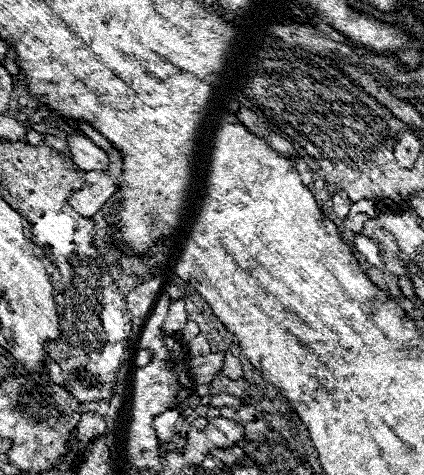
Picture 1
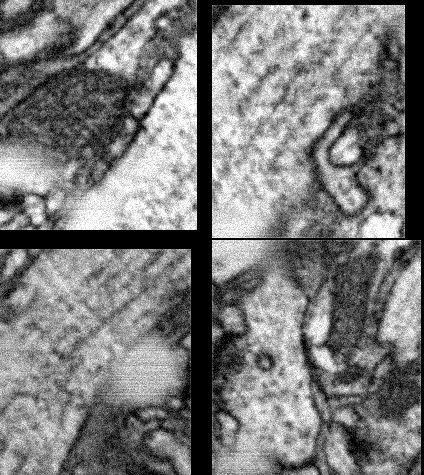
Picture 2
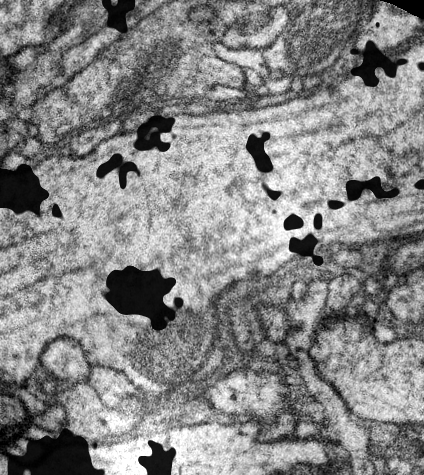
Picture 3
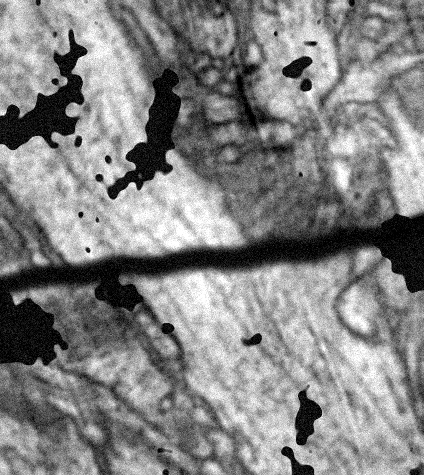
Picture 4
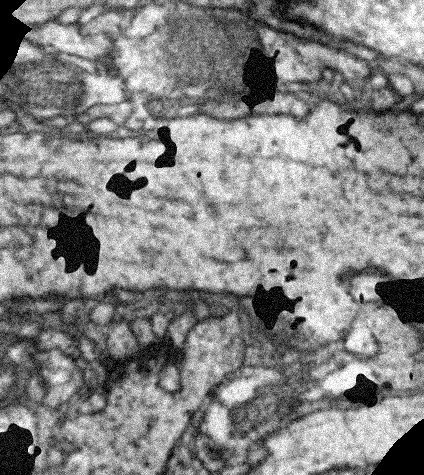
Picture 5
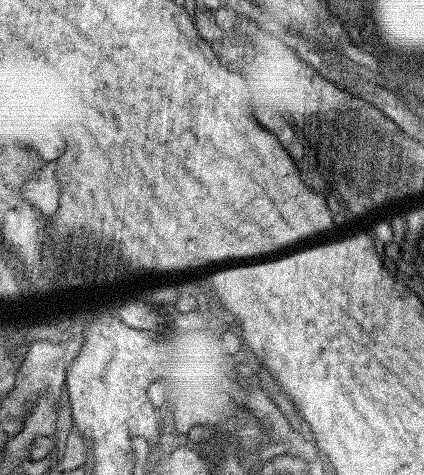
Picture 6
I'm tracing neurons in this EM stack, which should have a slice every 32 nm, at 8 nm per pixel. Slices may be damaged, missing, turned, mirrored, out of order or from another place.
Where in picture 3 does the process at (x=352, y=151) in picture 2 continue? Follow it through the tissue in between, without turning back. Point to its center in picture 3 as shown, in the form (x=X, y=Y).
(x=65, y=361)

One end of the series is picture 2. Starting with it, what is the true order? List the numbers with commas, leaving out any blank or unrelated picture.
2, 1, 5, 6, 4, 3

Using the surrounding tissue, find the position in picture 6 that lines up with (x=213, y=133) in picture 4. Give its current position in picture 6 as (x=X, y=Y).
(x=198, y=324)

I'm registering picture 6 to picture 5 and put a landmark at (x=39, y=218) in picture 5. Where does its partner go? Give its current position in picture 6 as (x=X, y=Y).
(x=327, y=330)

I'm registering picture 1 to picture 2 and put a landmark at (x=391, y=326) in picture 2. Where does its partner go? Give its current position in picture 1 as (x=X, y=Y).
(x=42, y=318)

